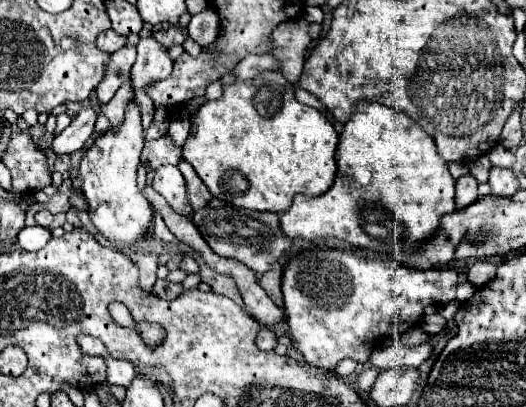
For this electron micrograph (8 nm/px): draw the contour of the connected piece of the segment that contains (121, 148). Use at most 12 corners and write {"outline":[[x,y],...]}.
{"outline":[[131,99],[81,159],[95,227],[131,251],[139,287],[157,281],[157,255],[133,249],[153,209],[135,175],[141,111]]}

